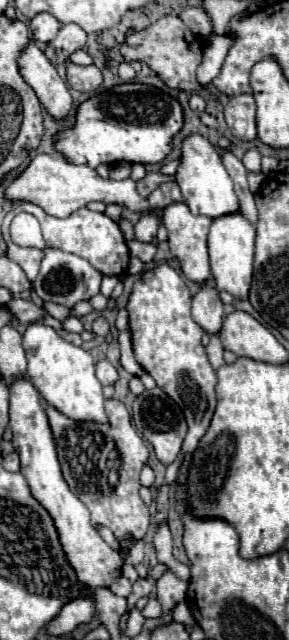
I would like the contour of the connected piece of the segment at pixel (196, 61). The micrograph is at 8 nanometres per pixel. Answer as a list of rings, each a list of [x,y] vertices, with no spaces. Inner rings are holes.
[[[165,16],[141,32],[129,30],[125,36],[125,42],[121,44],[121,56],[127,62],[133,62],[133,60],[145,62],[157,72],[157,76],[167,86],[185,90],[185,92],[195,92],[201,88],[195,80],[195,70],[201,64],[201,52],[203,52],[201,42],[197,40],[197,36],[191,34],[191,30],[183,24],[179,16]]]

